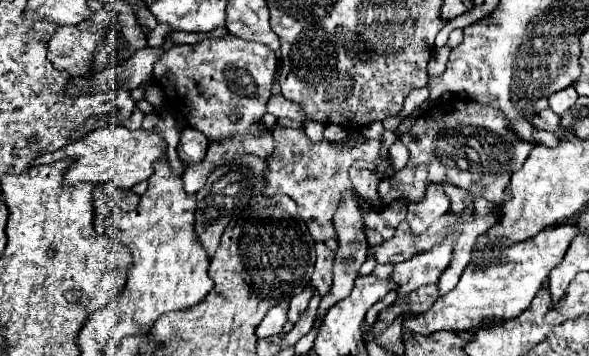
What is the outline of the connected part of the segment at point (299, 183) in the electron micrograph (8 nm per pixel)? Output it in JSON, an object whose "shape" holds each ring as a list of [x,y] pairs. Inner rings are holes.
{"shape":[[[276,125],[272,129],[274,135],[274,151],[268,157],[268,173],[266,173],[266,189],[264,195],[278,195],[284,193],[298,203],[298,215],[306,221],[310,235],[316,241],[326,241],[336,237],[336,229],[332,223],[336,205],[346,189],[352,189],[348,169],[356,160],[374,161],[381,148],[380,141],[358,139],[358,145],[346,151],[336,149],[328,139],[312,141],[304,133],[304,129],[290,129]]]}

